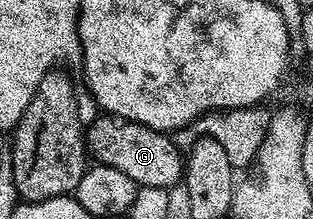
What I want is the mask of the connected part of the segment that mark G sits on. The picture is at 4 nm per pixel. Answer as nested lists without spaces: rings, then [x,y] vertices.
[[[99,116],[85,130],[87,153],[98,165],[125,172],[125,176],[129,176],[129,180],[133,180],[136,187],[148,186],[165,191],[180,185],[185,174],[184,151],[179,151],[171,138],[174,137],[170,133],[112,116]]]

